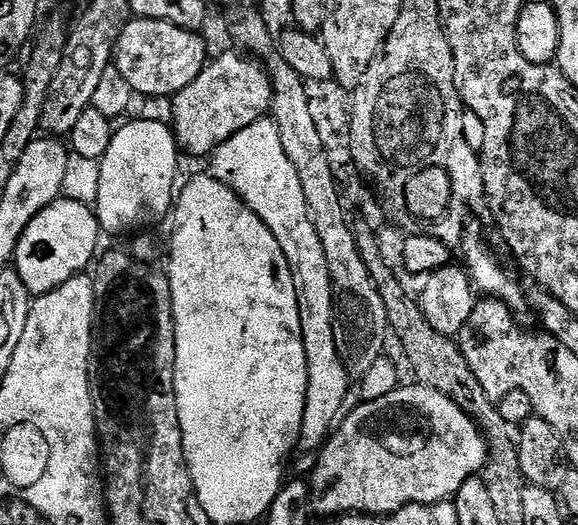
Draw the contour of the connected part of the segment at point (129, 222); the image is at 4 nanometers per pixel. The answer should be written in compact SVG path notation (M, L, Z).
M134 120L131 124L126 124L122 129L120 127L113 133L111 145L103 154L100 161L100 194L98 195L98 203L96 205L96 215L98 218L99 229L103 233L106 232L130 232L129 234L137 233L139 230L146 230L149 224L158 224L162 219L169 217L172 212L172 205L176 200L176 184L174 188L174 179L178 176L178 156L180 157L180 149L178 142L174 138L173 127L169 123L161 124L158 120Z

